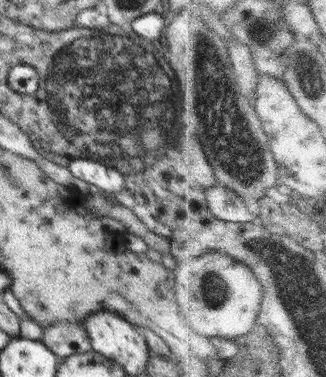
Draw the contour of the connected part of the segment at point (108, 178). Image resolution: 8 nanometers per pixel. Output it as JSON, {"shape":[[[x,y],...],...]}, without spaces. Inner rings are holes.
{"shape":[[[70,158],[68,169],[77,178],[97,186],[104,192],[121,192],[124,189],[125,176],[117,171],[117,165],[107,167],[99,164],[97,160],[91,162],[89,159]]]}

